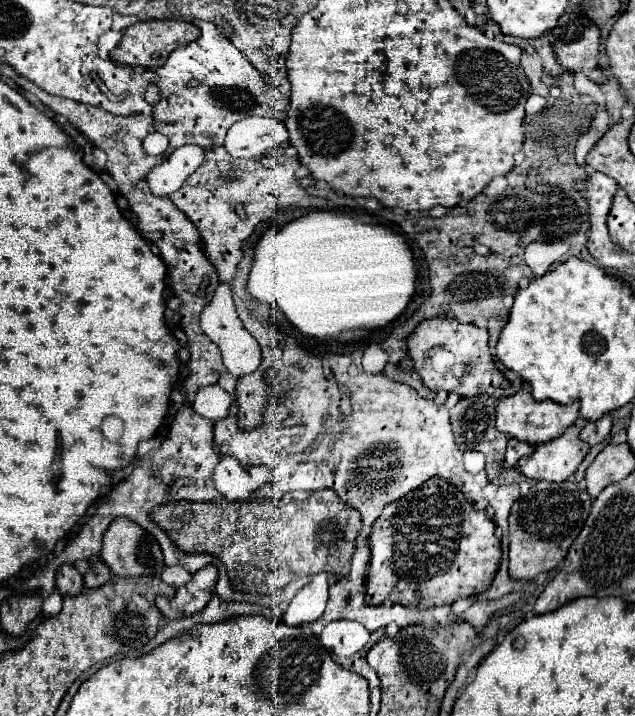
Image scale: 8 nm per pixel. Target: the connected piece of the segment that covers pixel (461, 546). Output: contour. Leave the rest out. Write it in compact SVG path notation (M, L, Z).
M430 478L400 500L386 504L382 516L374 520L368 540L370 564L366 578L366 602L370 606L382 604L384 600L410 608L454 604L462 596L474 596L488 590L502 556L500 542L494 534L494 522L486 516L486 512L476 510L464 494L444 478Z

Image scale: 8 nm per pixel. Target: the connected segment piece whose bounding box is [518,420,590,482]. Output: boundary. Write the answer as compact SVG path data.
M582 420L568 426L558 438L538 444L530 456L520 458L518 468L522 474L548 482L568 480L590 448L590 444L578 438L578 428L582 428Z

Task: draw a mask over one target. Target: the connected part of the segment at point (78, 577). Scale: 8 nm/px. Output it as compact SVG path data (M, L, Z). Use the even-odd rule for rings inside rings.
M62 564L56 572L56 586L62 596L78 594L84 588L84 580L82 580L82 574L74 566Z

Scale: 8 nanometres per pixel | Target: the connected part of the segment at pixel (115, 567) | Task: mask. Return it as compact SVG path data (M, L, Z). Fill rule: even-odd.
M126 516L114 518L114 522L108 526L108 530L104 534L100 558L118 576L142 576L142 574L160 576L160 572L164 568L162 550L158 546L156 538L150 532L146 532L142 526L138 526L136 522L128 520Z

